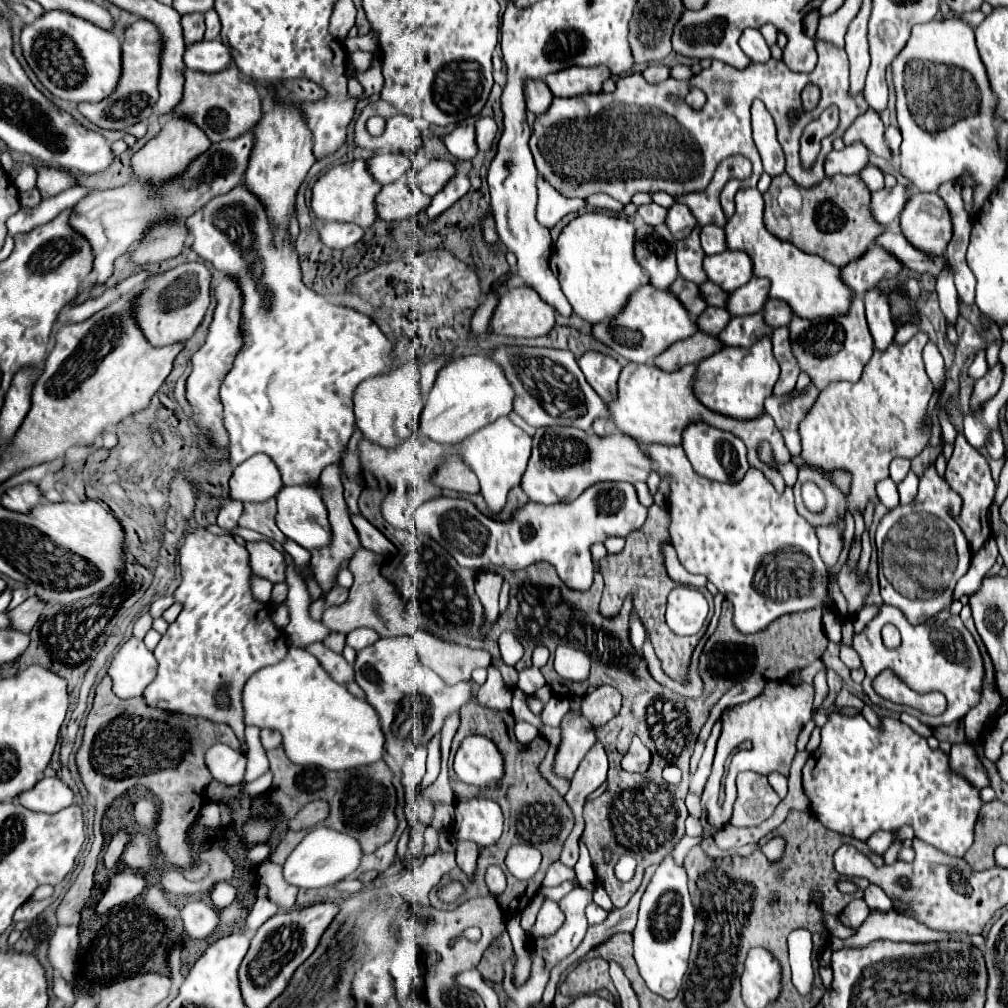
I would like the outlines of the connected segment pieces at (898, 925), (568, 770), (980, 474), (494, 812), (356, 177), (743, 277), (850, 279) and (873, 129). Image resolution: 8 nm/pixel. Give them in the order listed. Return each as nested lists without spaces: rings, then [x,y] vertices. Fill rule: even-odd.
[[[896,909],[890,911],[870,911],[868,919],[856,929],[856,933],[848,939],[830,939],[832,949],[842,947],[862,947],[878,939],[890,939],[890,941],[908,941],[908,943],[928,943],[928,941],[944,941],[948,935],[926,929],[924,923],[902,917]]]
[[[568,711],[562,719],[562,739],[554,755],[554,773],[572,781],[582,757],[590,751],[596,741],[594,727],[586,721],[580,711]]]
[[[964,435],[956,437],[954,455],[952,455],[952,459],[948,461],[948,467],[946,467],[946,481],[962,497],[962,513],[960,513],[960,517],[956,517],[956,521],[960,525],[962,533],[968,539],[972,555],[976,555],[984,547],[988,537],[992,535],[992,527],[990,527],[990,521],[988,521],[988,509],[990,509],[990,503],[994,499],[996,483],[994,483],[994,479],[990,475],[990,467],[988,467],[986,457],[980,451],[976,451],[964,439]]]
[[[472,799],[456,805],[454,835],[468,839],[480,847],[494,845],[502,835],[502,811],[492,799]]]
[[[356,159],[342,165],[332,167],[328,173],[324,173],[312,187],[312,199],[310,199],[310,211],[316,215],[316,219],[322,221],[344,221],[344,223],[356,223],[364,229],[368,229],[378,217],[374,209],[374,197],[378,195],[380,185],[374,183],[374,179],[368,175],[366,161]]]
[[[718,253],[704,257],[702,263],[708,281],[722,287],[726,293],[732,293],[734,289],[746,285],[752,279],[750,273],[750,259],[746,253]]]
[[[872,245],[864,255],[844,265],[840,269],[840,277],[854,291],[854,295],[864,297],[864,293],[876,283],[896,279],[900,269],[902,265],[898,265],[890,253],[884,253],[884,249],[878,249],[878,245]]]
[[[868,109],[866,113],[862,113],[850,125],[850,129],[844,135],[844,143],[846,145],[862,143],[872,155],[878,155],[886,161],[892,161],[890,147],[886,145],[886,139],[884,139],[884,123],[874,109]]]

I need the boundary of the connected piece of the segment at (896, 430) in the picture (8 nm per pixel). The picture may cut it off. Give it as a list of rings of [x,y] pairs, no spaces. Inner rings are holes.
[[[918,331],[908,343],[898,345],[896,341],[892,341],[886,351],[878,351],[874,349],[872,359],[866,363],[866,369],[860,377],[860,381],[856,383],[848,383],[848,381],[834,381],[830,385],[826,385],[816,403],[810,407],[810,411],[804,415],[804,419],[798,425],[798,433],[802,439],[802,453],[800,457],[804,459],[804,465],[798,467],[798,481],[794,485],[794,499],[796,499],[796,511],[812,525],[832,525],[838,519],[844,519],[846,513],[854,515],[864,513],[866,505],[878,503],[878,495],[876,495],[876,483],[888,477],[888,465],[890,459],[894,457],[916,457],[922,453],[922,449],[928,445],[930,435],[932,435],[932,419],[928,415],[928,401],[932,395],[932,385],[930,379],[924,371],[924,363],[922,363],[922,349],[928,343],[928,335],[924,331]],[[834,471],[846,471],[850,473],[850,493],[844,495],[832,481],[832,473]],[[806,481],[814,481],[826,495],[826,509],[824,513],[816,515],[810,513],[800,497],[800,487]]]

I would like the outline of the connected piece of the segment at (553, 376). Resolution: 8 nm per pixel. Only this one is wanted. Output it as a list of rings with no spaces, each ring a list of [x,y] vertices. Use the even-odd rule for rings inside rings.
[[[502,347],[490,355],[502,365],[506,379],[516,391],[514,411],[532,427],[574,425],[582,431],[590,431],[594,419],[610,417],[608,405],[586,383],[576,357],[570,351],[540,347]]]

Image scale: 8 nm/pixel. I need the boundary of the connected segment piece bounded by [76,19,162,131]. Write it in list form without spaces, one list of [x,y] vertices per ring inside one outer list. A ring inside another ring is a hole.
[[[140,19],[126,27],[124,41],[122,41],[122,73],[116,89],[110,97],[96,101],[96,103],[80,103],[76,109],[100,129],[128,129],[138,121],[150,117],[150,107],[158,101],[158,55],[162,49],[162,41],[156,35],[154,25],[146,19]]]

